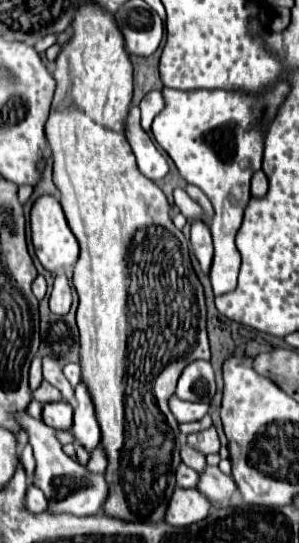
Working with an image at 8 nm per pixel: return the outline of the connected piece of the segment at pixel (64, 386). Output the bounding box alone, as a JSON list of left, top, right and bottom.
[43,357,75,403]

